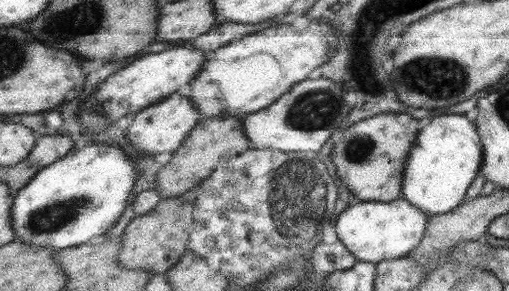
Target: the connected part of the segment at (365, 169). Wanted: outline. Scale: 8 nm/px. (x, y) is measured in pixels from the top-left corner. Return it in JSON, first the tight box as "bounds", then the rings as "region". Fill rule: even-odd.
{"bounds":[329,113,417,202],"region":[[[381,113],[357,121],[340,131],[340,138],[333,143],[329,157],[335,166],[335,173],[343,187],[355,194],[361,201],[390,202],[400,197],[403,169],[407,161],[411,142],[415,139],[417,120],[407,113]]]}

